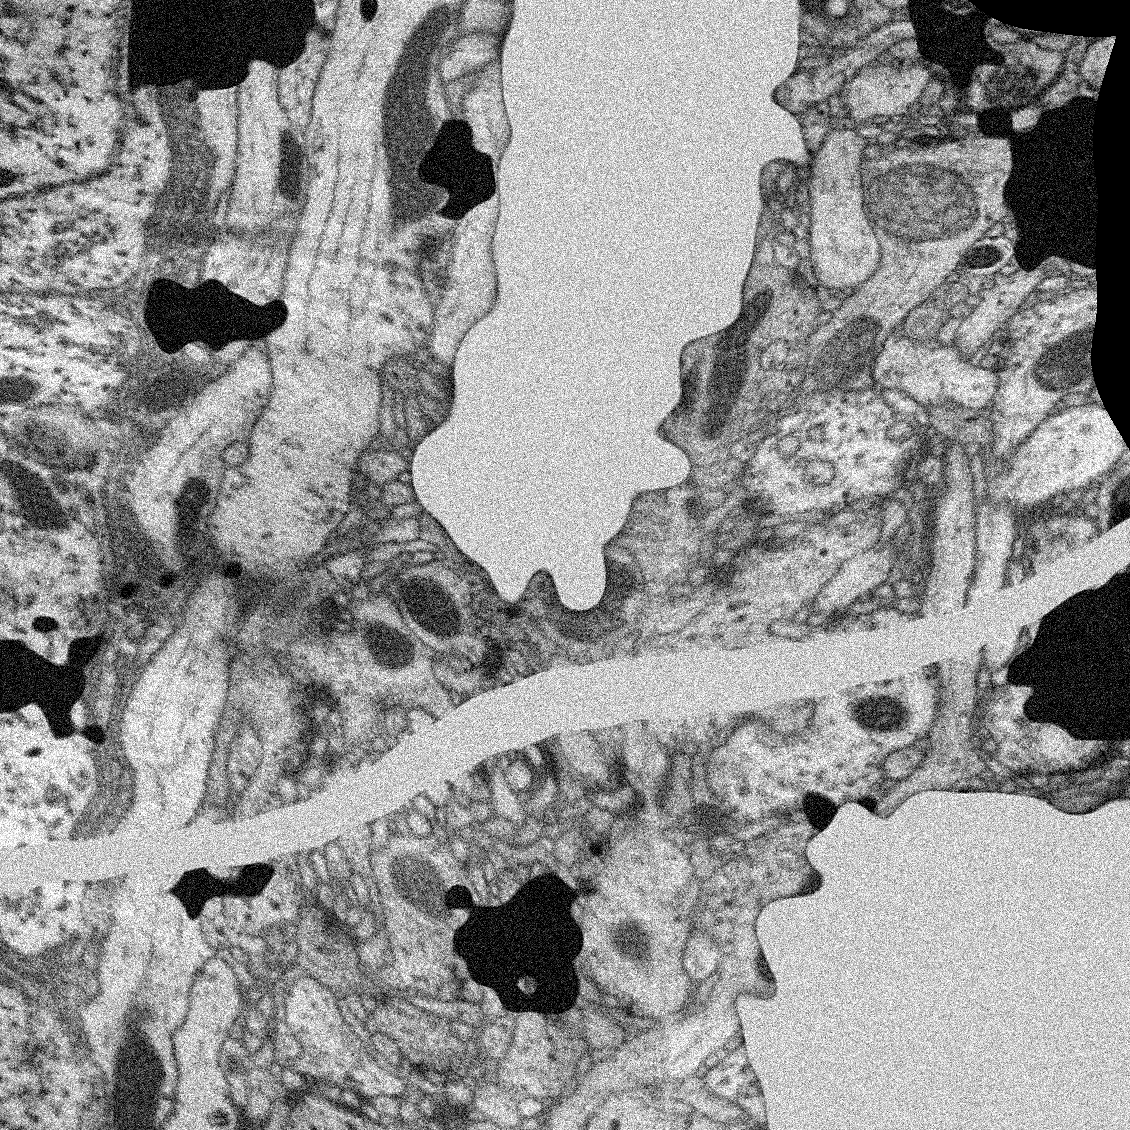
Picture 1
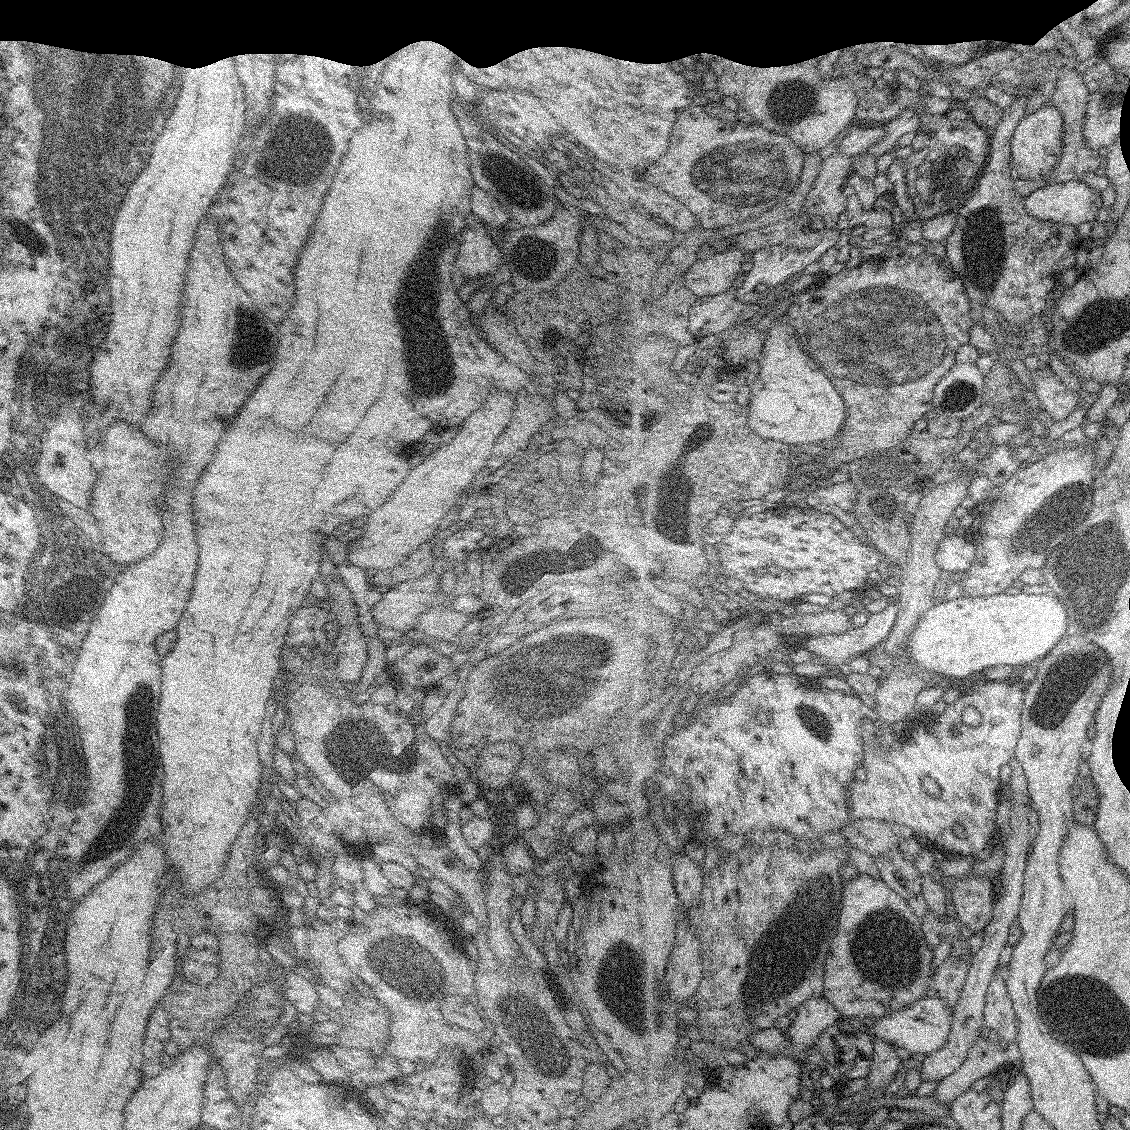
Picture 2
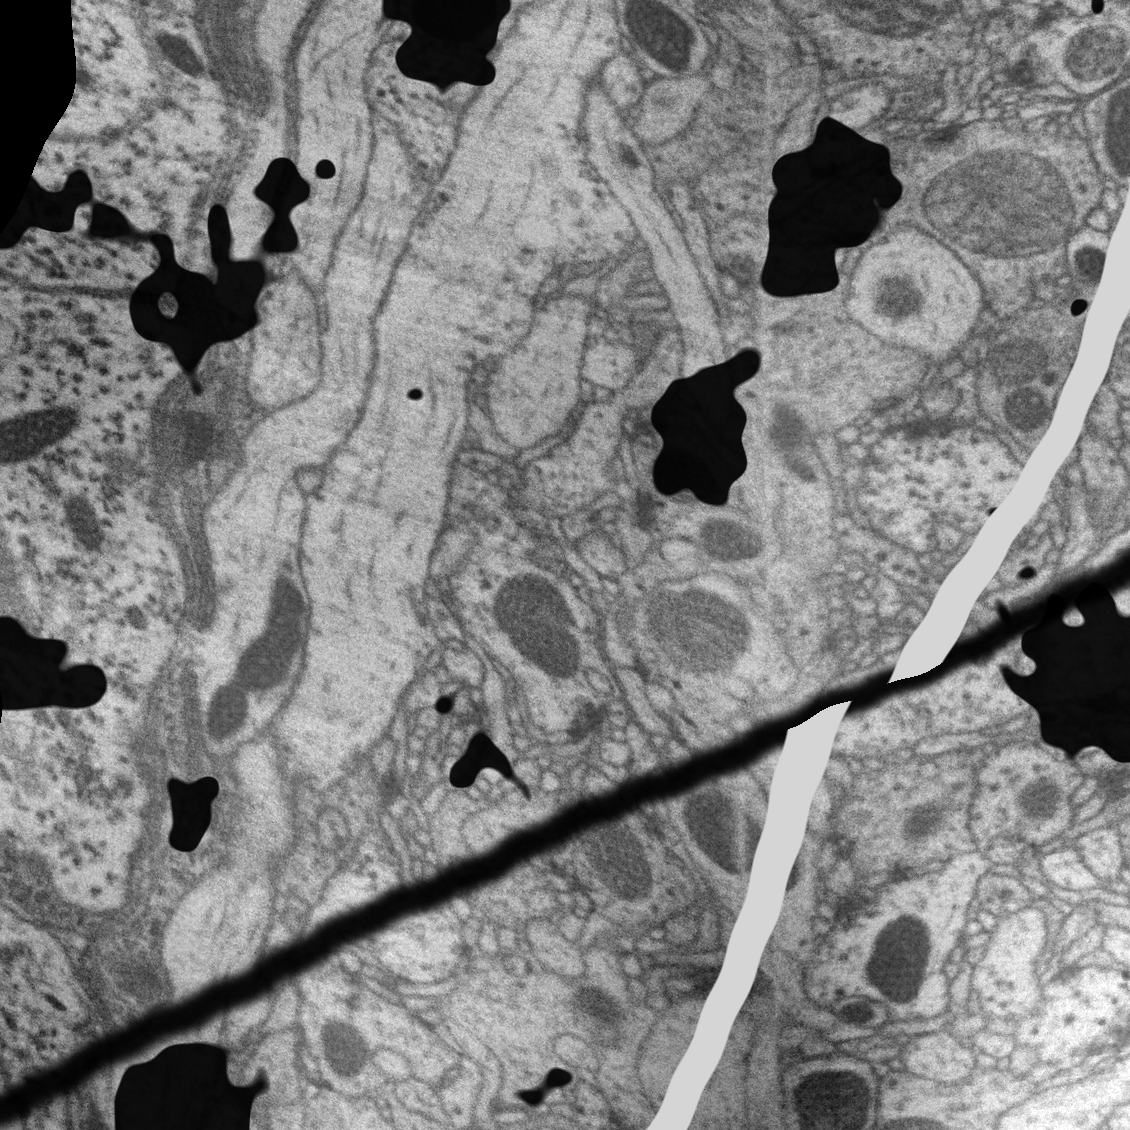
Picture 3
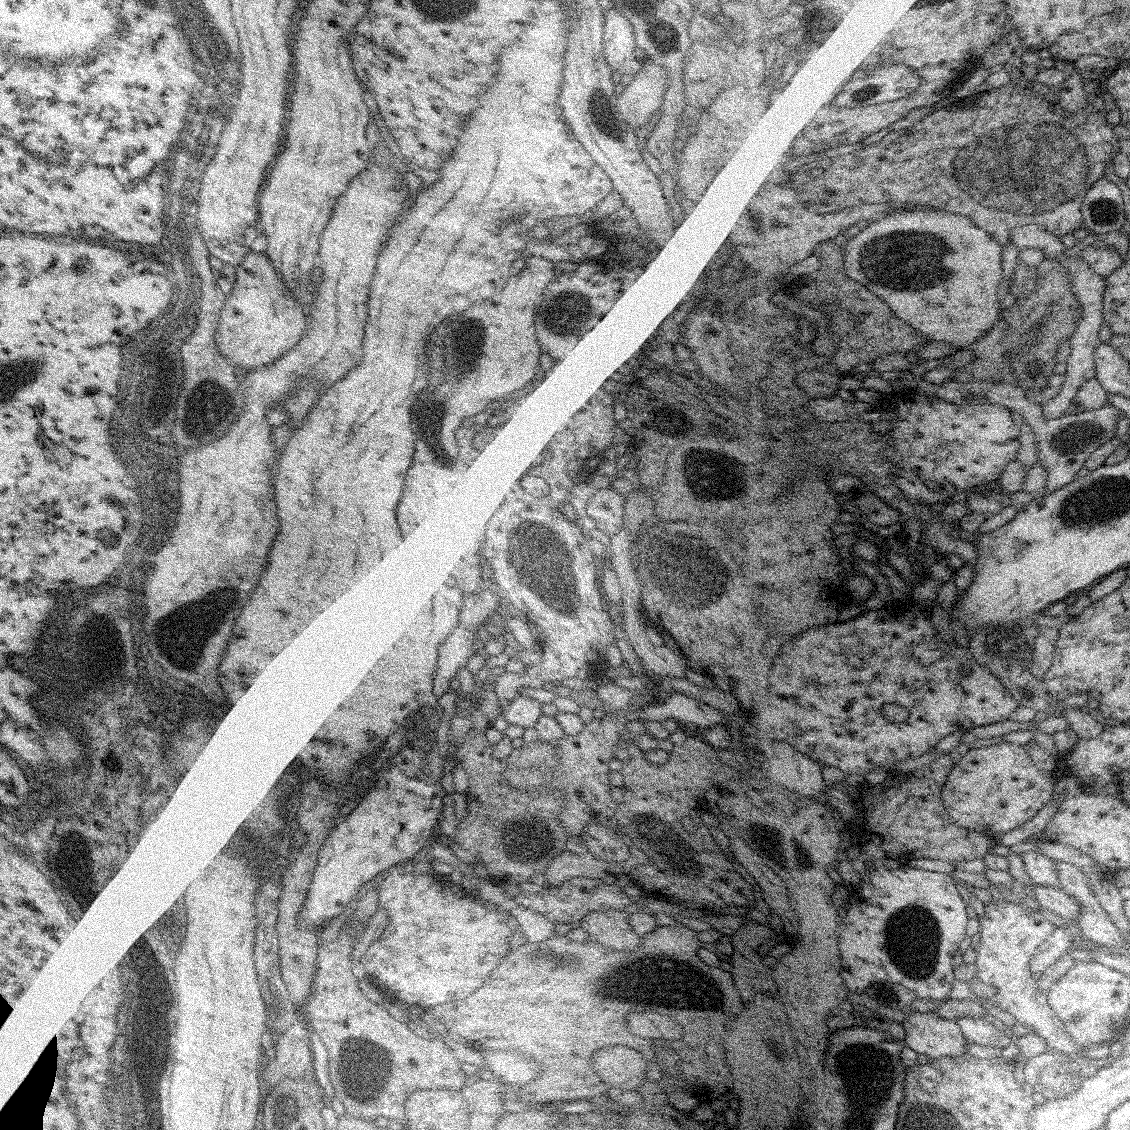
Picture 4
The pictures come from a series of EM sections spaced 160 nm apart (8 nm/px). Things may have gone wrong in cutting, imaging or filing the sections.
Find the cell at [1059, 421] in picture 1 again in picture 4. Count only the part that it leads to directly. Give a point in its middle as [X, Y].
[1069, 542]

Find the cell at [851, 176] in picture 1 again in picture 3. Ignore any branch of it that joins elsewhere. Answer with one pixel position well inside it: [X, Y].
[914, 292]

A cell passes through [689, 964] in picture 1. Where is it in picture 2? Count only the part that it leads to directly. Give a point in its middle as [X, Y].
[685, 972]

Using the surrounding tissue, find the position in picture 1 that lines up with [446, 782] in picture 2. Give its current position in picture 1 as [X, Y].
[487, 657]

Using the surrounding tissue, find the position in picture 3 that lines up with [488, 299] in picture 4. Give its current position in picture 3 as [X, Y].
[511, 339]

